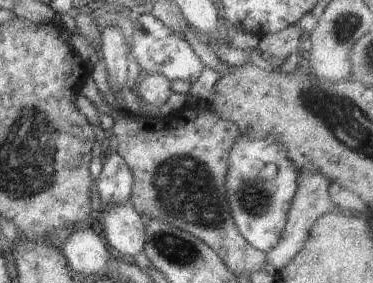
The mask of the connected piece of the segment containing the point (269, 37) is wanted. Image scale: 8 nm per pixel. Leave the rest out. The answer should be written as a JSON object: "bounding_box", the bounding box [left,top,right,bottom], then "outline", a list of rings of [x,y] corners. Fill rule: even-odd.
{"bounding_box":[258,24,303,59],"outline":[[[298,24],[288,26],[276,33],[266,34],[260,38],[258,52],[265,52],[277,58],[286,59],[300,49],[303,31]]]}

